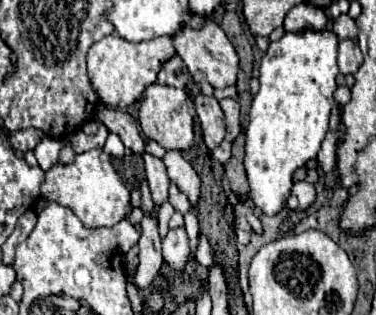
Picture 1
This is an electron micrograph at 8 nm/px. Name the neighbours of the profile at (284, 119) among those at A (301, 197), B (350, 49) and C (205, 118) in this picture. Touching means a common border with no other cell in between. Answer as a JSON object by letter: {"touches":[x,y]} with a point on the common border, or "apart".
{"A":{"touches":[288,195]},"B":{"touches":[337,57]},"C":"apart"}

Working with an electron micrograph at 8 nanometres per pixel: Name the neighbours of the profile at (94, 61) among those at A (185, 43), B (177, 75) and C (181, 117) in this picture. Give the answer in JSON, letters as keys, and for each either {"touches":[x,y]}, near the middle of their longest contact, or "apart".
{"A":{"touches":[173,45]},"B":{"touches":[162,64]},"C":{"touches":[145,89]}}

